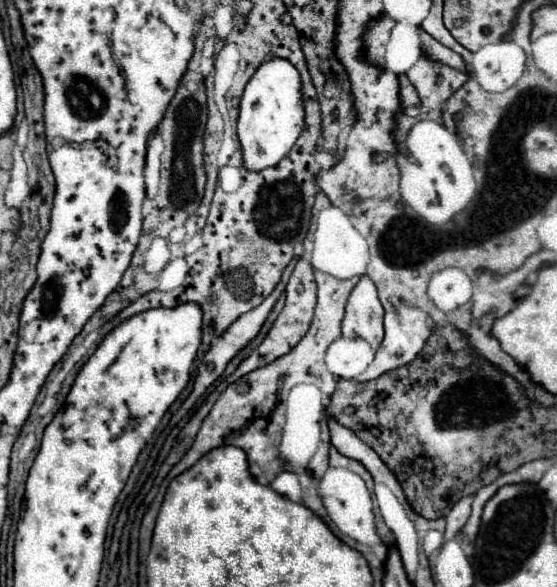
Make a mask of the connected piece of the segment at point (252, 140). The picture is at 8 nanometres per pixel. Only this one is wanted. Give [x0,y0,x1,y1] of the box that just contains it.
[238,58,304,170]

